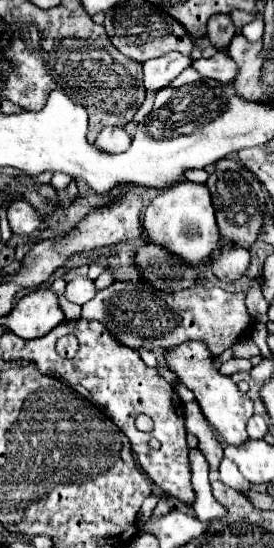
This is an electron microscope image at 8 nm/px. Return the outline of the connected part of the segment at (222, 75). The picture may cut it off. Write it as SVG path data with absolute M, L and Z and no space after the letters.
M217 51L215 57L211 57L211 59L203 59L203 57L195 59L193 67L203 77L211 77L211 79L217 79L221 83L229 83L237 75L237 65L225 51Z

